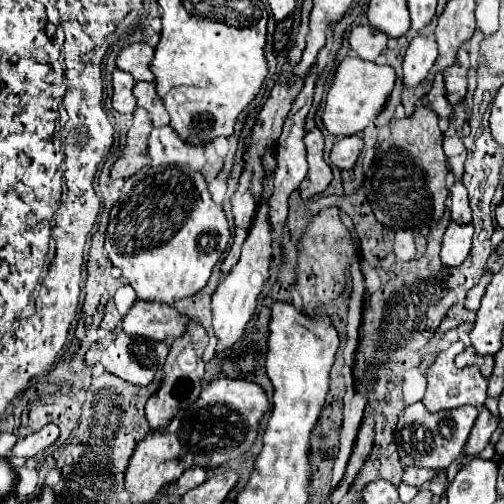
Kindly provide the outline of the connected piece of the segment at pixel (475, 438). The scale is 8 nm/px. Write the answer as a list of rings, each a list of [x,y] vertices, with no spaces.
[[[483,407],[475,425],[473,425],[473,429],[471,429],[469,441],[465,445],[465,457],[477,457],[489,445],[491,435],[497,429],[497,423],[499,423],[499,417],[493,417],[489,413],[489,409]]]

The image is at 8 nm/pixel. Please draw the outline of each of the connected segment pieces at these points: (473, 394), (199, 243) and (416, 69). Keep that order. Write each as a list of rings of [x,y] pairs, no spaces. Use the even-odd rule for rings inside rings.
[[[461,341],[449,345],[445,351],[441,351],[435,359],[435,363],[429,367],[427,373],[427,393],[423,397],[423,403],[429,411],[447,411],[447,409],[457,409],[463,405],[475,405],[477,409],[483,407],[485,399],[487,399],[487,379],[481,377],[477,367],[463,367],[457,369],[453,359],[465,349],[465,345]]]
[[[149,165],[125,181],[119,201],[111,207],[105,251],[111,263],[123,271],[123,277],[135,289],[137,299],[173,305],[179,299],[195,295],[207,285],[213,267],[227,249],[229,237],[231,231],[225,213],[213,203],[199,171],[193,171],[189,165]]]
[[[415,37],[405,53],[403,61],[403,85],[405,87],[417,87],[427,73],[431,71],[433,63],[437,59],[437,43],[435,37]]]

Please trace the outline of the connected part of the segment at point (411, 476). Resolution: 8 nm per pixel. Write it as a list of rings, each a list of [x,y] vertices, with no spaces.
[[[409,467],[403,475],[403,483],[413,485],[413,487],[425,487],[433,477],[431,469],[417,469],[417,467]]]

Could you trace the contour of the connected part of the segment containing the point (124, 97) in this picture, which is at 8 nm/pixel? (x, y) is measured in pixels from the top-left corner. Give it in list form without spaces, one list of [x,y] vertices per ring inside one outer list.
[[[113,71],[113,109],[121,115],[131,115],[135,111],[135,97],[133,97],[133,85],[135,79],[121,71]]]

